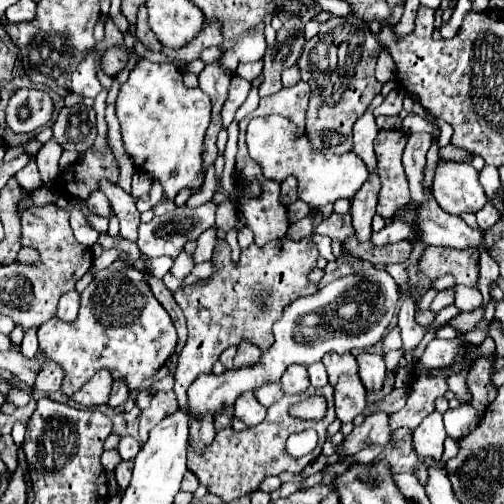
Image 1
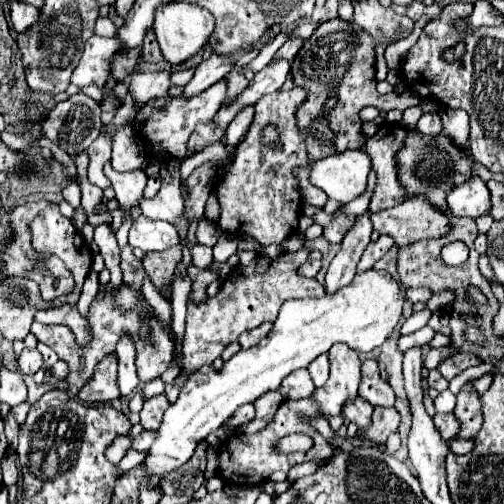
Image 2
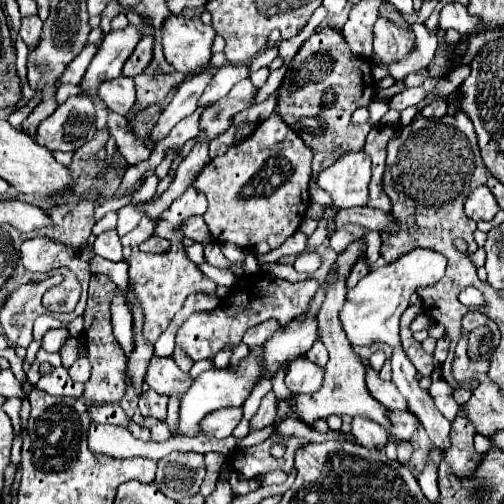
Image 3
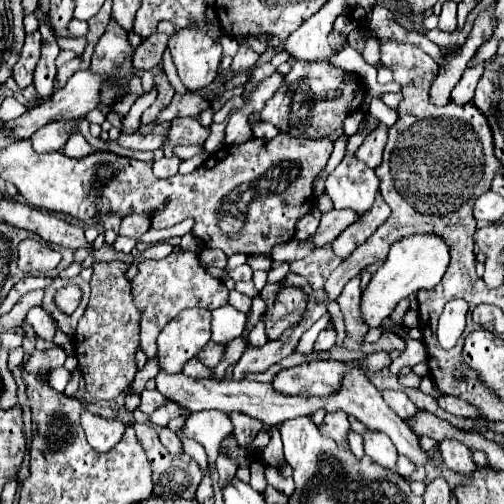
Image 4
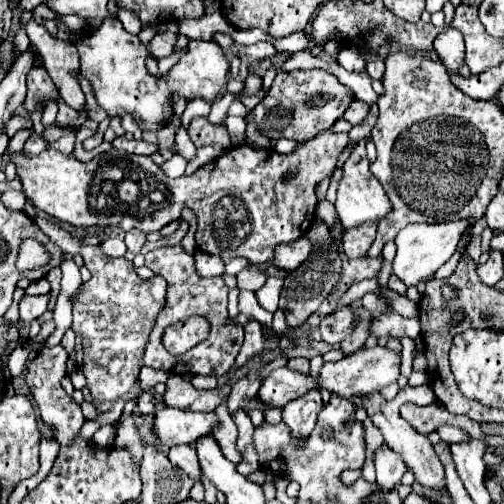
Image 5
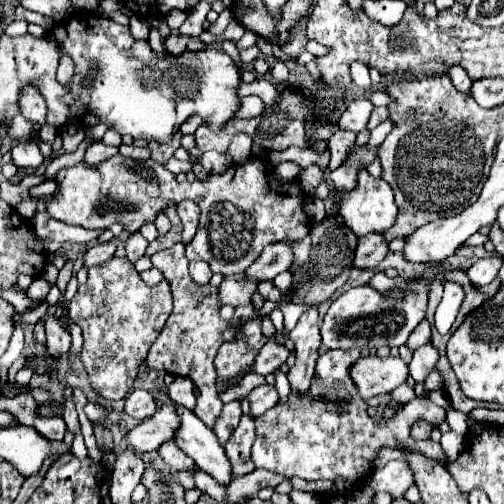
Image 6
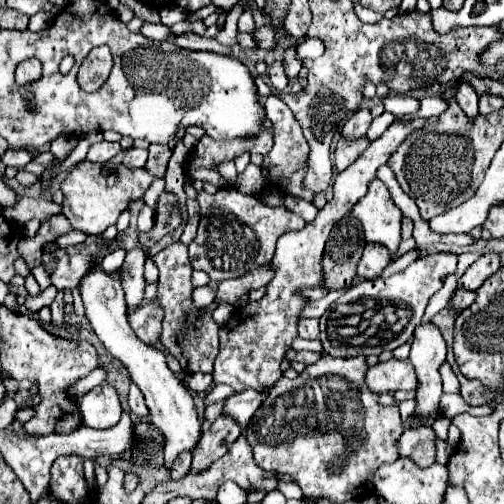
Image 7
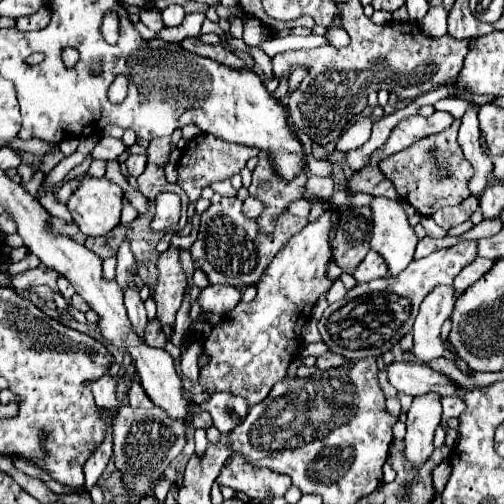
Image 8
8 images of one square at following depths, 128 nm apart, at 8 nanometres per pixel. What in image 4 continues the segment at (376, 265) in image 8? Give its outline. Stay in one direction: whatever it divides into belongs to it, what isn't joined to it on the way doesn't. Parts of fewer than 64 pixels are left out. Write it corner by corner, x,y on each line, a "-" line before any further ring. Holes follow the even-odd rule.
378,194
376,200
374,200
374,206
362,216
362,220
356,222
356,224
352,224
350,228
346,228
346,230
332,242
334,254
340,256
340,258
348,258
350,252
352,252
354,248
358,248
360,244
364,244
388,216
390,216
390,208
388,208
388,204
382,200
382,196

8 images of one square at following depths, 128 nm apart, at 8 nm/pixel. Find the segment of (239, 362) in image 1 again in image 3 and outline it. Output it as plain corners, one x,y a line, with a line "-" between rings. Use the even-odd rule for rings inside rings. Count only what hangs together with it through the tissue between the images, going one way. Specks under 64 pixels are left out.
266,320
266,322
262,322
262,324
254,326
254,328
248,328
248,332
244,334
242,342
244,342
248,348
260,346
260,344
264,344
264,340
266,340
268,336
272,336
272,332
278,330
278,326
280,326
280,324
278,324
276,320

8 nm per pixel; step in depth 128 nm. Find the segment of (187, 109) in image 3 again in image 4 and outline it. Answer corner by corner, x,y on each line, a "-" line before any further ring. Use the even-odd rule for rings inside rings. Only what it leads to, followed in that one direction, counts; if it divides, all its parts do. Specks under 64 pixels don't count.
140,132
120,134
120,138
118,138
118,144
126,146
126,148
136,148
136,150
156,150
156,148
162,146
162,142
164,142
164,136
156,134
156,132
150,132
150,134
140,134

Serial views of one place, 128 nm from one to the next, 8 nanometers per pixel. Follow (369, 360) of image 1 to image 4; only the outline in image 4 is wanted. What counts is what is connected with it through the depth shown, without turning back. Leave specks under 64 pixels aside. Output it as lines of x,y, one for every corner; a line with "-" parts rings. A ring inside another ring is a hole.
384,390
382,392
386,404
400,416
400,418
410,418
418,412
418,408
414,406
414,402
404,394
404,392
396,392
396,390

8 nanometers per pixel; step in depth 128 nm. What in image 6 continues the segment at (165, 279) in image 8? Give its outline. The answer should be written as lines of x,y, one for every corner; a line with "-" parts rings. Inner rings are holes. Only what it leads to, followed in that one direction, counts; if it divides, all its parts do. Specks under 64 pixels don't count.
178,242
168,250
160,250
150,256
152,266
158,266
158,270
164,274
164,278
170,282
172,296
174,296
174,310
170,318
166,320
160,336
150,346
146,364
154,370
164,370
174,376
190,378
200,396
194,406
194,414
208,426
214,428
216,418
222,412
222,400
218,398
216,390
216,368
214,368
214,356
220,348
220,344
236,338
236,324
226,322
220,318
220,300
218,300
218,288
212,284
196,284
192,276
188,274
188,260
184,256
184,244

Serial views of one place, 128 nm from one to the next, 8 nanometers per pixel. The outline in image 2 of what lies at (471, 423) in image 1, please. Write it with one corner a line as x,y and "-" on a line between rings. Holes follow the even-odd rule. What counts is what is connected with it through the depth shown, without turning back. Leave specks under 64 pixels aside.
452,412
450,414
436,414
434,424
440,430
444,440
452,440
458,434
458,428
460,428
460,422
454,418

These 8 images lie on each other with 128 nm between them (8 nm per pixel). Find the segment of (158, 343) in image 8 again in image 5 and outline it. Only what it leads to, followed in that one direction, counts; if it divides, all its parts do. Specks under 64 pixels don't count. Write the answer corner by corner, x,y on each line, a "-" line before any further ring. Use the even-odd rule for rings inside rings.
42,216
32,220
54,244
64,248
64,252
70,252
72,256
80,254
86,268
92,272
90,282
82,284
80,296
74,302
72,330
76,332
76,366
86,376
88,390
94,400
114,402
138,380
144,346
158,312
166,304
166,282
162,276
152,276
148,280
138,278
134,264
128,258
110,258
100,250
100,246
84,244
82,238
72,236
52,220

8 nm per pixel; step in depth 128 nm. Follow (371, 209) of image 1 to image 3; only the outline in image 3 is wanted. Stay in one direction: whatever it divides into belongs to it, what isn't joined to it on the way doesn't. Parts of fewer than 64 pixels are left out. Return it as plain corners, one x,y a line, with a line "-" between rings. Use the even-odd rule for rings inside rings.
358,240
356,244
350,244
342,254
338,254
336,262
332,264
334,272
336,272
336,278
334,282
328,286
328,294
322,302
322,308
318,312
318,324
320,324
320,340
324,342
324,346
328,348
330,352
330,360
326,364
326,374
324,374
324,384
318,392
314,394
300,394
300,396
294,396
292,402
278,402
278,416
280,418
302,418
304,422
316,422
316,420
326,420
328,416
332,414
338,414
338,416
364,416
364,418
370,418
378,424
382,424
384,428
388,428
388,418
386,418
386,408
376,402
370,392
366,390
366,384
364,384
364,374
366,374
366,368
362,366
358,354
352,350
352,346
348,344
348,338
344,336
342,332
342,326
340,326
340,320
338,320
338,312
340,308
344,306
344,298
346,298
346,280
348,280
348,272
350,268
358,262
360,258
360,252
364,250
362,242

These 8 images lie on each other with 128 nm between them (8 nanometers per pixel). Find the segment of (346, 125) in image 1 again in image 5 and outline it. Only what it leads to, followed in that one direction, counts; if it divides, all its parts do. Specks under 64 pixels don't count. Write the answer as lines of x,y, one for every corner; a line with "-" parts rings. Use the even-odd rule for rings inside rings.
294,70
294,72
278,72
270,92
266,98
250,112
250,120
254,120
260,130
276,140
290,138
298,142
306,142
318,136
324,130
330,130
338,118
342,118
344,110
354,100
350,88
342,86
332,74
322,70
-
298,112
298,116
294,114

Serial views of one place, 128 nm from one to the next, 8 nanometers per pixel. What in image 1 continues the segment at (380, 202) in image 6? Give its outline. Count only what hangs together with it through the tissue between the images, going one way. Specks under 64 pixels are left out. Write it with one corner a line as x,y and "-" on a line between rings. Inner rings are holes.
282,116
254,118
248,124
246,146
252,160
260,164
264,178
284,182
288,176
296,176
298,198
304,200
310,208
334,204
338,198
350,200
368,178
366,164
354,152
346,152
342,156
322,154
320,150
312,148
306,134
300,134
298,128
288,118

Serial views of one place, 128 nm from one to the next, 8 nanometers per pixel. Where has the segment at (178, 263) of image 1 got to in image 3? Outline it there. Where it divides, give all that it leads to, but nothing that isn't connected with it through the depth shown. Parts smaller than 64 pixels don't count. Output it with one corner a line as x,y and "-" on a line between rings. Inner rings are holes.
210,242
204,246
204,260
216,268
230,268
230,262
224,258
224,254
216,242

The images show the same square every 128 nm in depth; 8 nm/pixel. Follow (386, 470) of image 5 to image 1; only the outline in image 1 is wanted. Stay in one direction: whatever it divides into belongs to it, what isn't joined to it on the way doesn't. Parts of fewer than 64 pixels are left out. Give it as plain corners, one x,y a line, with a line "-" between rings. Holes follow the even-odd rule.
340,376
334,386
336,416
342,424
352,422
366,406
366,388
360,376

